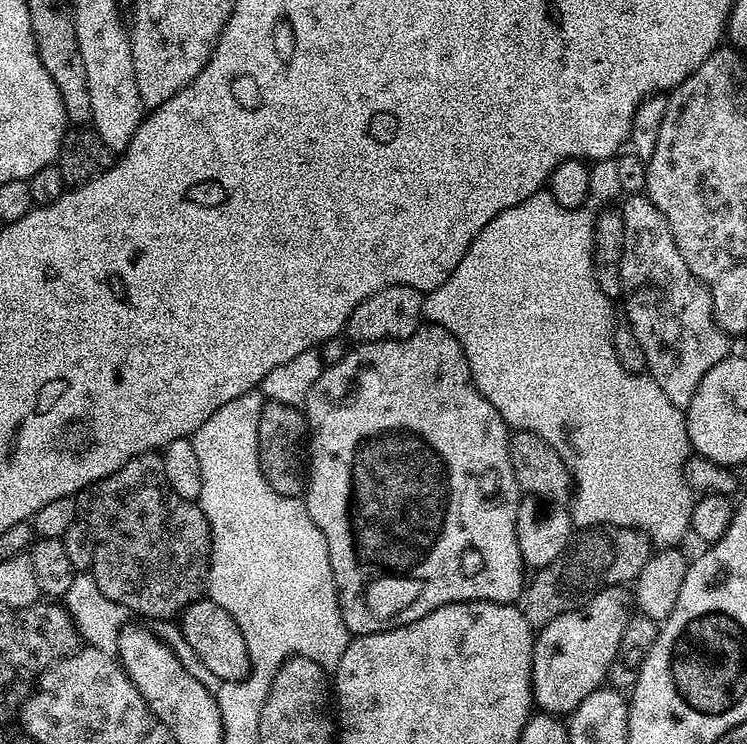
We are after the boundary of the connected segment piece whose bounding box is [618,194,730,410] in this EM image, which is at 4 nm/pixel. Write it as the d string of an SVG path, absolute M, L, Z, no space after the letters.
M632 194L624 205L618 208L624 231L621 262L621 290L624 300L623 315L627 316L634 334L638 334L638 342L642 342L642 351L646 353L646 372L658 387L665 392L666 398L674 402L674 406L687 409L690 398L694 398L694 390L698 390L698 382L730 355L730 337L718 325L712 309L712 295L694 274L690 274L690 266L682 262L682 254L678 254L678 246L674 242L674 234L670 234L670 226L664 215L654 206L654 202L644 194Z

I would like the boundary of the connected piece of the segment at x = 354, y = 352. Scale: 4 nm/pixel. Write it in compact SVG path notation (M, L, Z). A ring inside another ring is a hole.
M428 324L416 329L414 334L410 334L404 340L379 340L378 342L370 342L369 344L356 344L349 347L348 352L342 358L342 362L334 362L327 365L323 369L321 376L314 386L309 390L308 396L302 405L302 411L308 422L308 431L310 433L310 467L306 472L306 503L308 513L314 522L314 526L318 526L318 530L322 530L322 534L326 538L326 546L330 554L330 566L334 574L334 582L336 583L336 593L340 599L340 613L342 614L342 622L346 622L346 630L352 636L365 636L371 632L385 632L391 628L401 628L404 624L414 622L418 618L422 618L426 614L430 614L434 610L438 610L447 604L457 604L458 602L466 602L467 600L485 600L486 602L494 602L495 604L510 604L521 599L522 593L526 587L526 565L520 547L518 546L518 538L516 537L516 529L520 516L520 499L522 493L518 482L514 478L514 466L510 462L510 429L508 423L502 418L502 414L498 414L498 410L494 410L494 406L490 406L490 402L486 402L486 398L476 389L476 383L472 380L470 374L470 366L466 362L466 354L462 350L462 346L454 338L454 334L450 334L438 324Z

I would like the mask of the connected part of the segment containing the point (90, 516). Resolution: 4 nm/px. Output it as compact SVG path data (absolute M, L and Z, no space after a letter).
M143 452L130 458L126 466L94 482L78 493L78 516L94 538L94 562L90 569L98 590L118 602L129 613L137 612L145 621L171 621L205 595L208 586L208 563L212 557L212 531L199 503L178 498L166 482L162 455Z

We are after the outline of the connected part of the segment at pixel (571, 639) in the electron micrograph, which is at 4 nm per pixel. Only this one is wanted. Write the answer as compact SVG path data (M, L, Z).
M627 587L603 588L588 599L582 610L558 614L535 633L532 641L532 702L541 713L567 717L594 690L607 681L608 671L618 654L622 634L626 634L628 619L634 614L634 600Z

